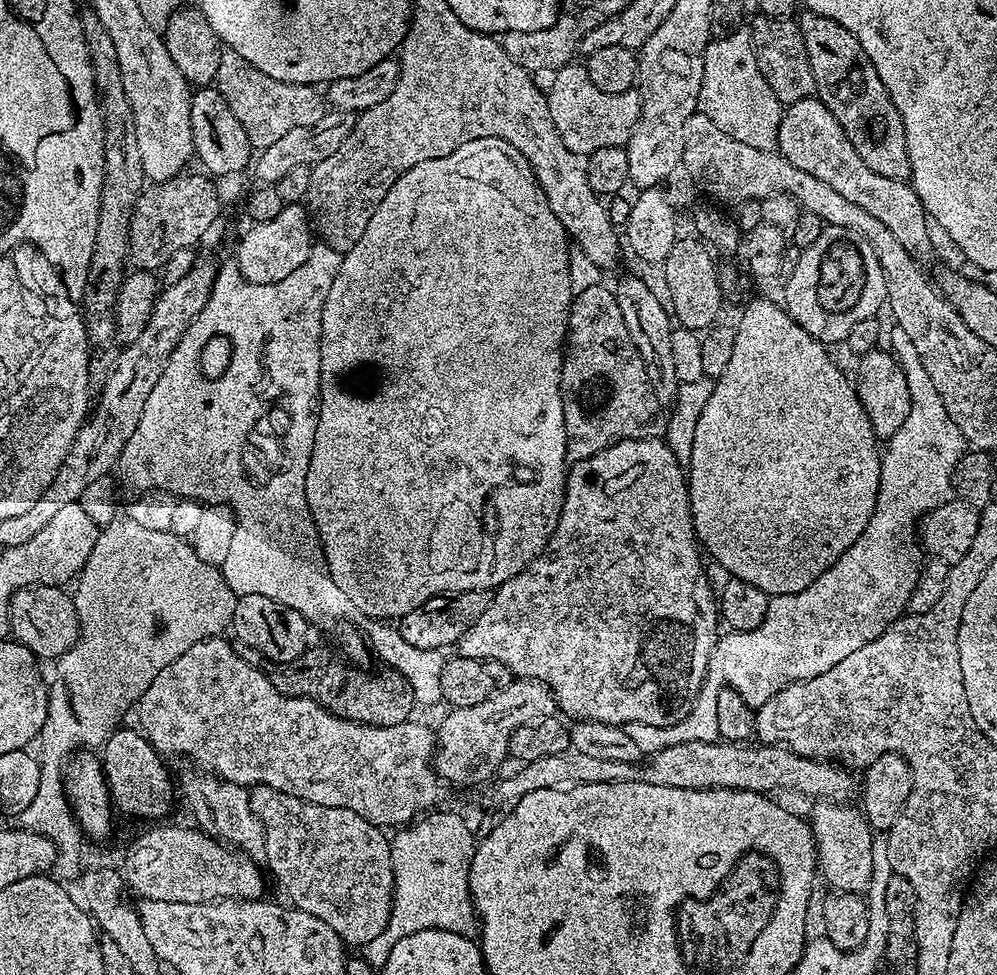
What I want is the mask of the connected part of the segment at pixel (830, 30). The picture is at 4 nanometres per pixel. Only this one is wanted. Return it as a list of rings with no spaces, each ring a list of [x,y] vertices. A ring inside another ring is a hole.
[[[807,10],[801,11],[801,13],[798,33],[804,44],[804,58],[810,66],[814,96],[825,104],[830,114],[834,116],[835,122],[838,122],[838,126],[842,128],[842,132],[854,148],[857,157],[870,170],[875,174],[885,175],[886,178],[907,181],[910,173],[908,171],[908,151],[904,149],[902,118],[898,114],[894,102],[888,97],[888,92],[882,86],[878,74],[860,49],[860,44],[845,28],[838,26],[838,22]]]

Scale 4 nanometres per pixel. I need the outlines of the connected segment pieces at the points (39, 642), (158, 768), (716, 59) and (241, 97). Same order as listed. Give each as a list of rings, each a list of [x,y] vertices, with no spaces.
[[[30,587],[15,592],[8,603],[8,627],[11,639],[26,646],[41,661],[52,662],[66,654],[80,636],[73,597],[59,587]]]
[[[117,727],[115,732],[109,734],[108,739],[102,745],[102,763],[104,766],[104,777],[108,783],[108,792],[112,796],[112,803],[117,809],[120,808],[128,816],[141,816],[144,820],[152,820],[148,822],[160,822],[164,815],[172,808],[172,788],[174,792],[174,784],[168,781],[168,774],[164,770],[162,757],[160,753],[152,749],[148,739],[143,736],[135,727],[124,728]]]
[[[737,35],[731,39],[726,39],[725,43],[715,40],[710,45],[707,63],[702,70],[698,108],[705,118],[709,119],[714,126],[718,126],[718,130],[722,130],[730,138],[742,142],[747,148],[767,149],[775,141],[782,105],[770,90],[764,76],[759,73],[758,66],[754,62],[754,54],[749,48],[747,39]]]
[[[231,54],[225,55],[217,64],[214,87],[228,107],[229,114],[244,132],[249,145],[256,150],[278,142],[278,138],[290,134],[290,130],[314,126],[314,122],[318,122],[322,115],[320,104],[316,101],[315,87],[267,80]]]

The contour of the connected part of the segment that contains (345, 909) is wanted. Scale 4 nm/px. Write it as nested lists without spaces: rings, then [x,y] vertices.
[[[263,786],[253,787],[251,791],[248,792],[248,805],[252,808],[253,815],[256,816],[264,831],[262,855],[268,859],[268,868],[272,871],[272,876],[276,879],[277,886],[288,895],[287,903],[291,905],[291,907],[297,908],[298,911],[305,912],[314,919],[317,919],[318,922],[330,926],[330,930],[334,930],[334,934],[341,945],[348,947],[349,944],[350,947],[360,950],[363,949],[364,945],[374,942],[374,938],[378,938],[378,934],[382,934],[382,930],[386,926],[391,903],[392,853],[385,833],[381,831],[379,827],[369,824],[367,820],[361,819],[360,816],[350,810],[305,804],[303,800],[293,800],[283,796],[281,792],[275,792],[272,788]]]

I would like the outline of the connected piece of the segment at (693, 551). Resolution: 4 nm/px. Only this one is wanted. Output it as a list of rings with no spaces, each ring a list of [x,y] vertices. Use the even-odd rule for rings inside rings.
[[[652,437],[623,440],[588,459],[575,461],[567,469],[564,482],[564,501],[560,507],[560,517],[548,544],[518,574],[510,577],[491,593],[492,601],[486,606],[482,618],[462,634],[458,645],[461,660],[493,660],[508,672],[513,672],[524,682],[535,682],[551,693],[555,707],[561,717],[569,716],[572,722],[594,724],[645,724],[655,728],[674,726],[688,715],[692,701],[701,687],[700,679],[710,668],[712,650],[716,647],[718,631],[718,604],[714,599],[714,588],[708,585],[708,576],[700,565],[701,549],[692,531],[692,509],[690,488],[686,483],[686,472],[681,461],[669,449],[667,441]]]

